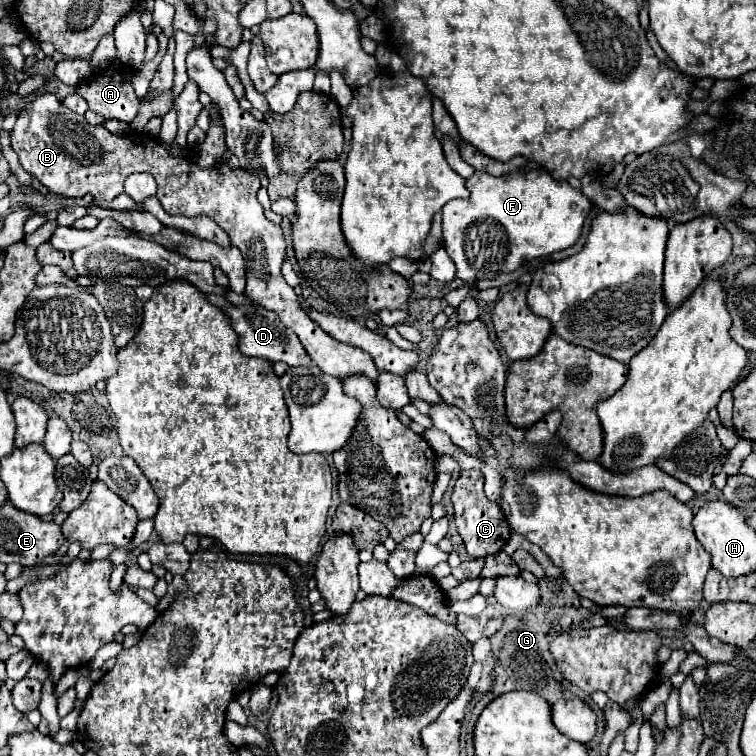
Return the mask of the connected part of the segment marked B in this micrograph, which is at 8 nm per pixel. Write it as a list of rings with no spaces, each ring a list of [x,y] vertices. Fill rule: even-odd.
[[[188,81],[182,93],[174,101],[174,109],[178,113],[178,135],[174,143],[162,143],[160,139],[146,133],[130,133],[130,135],[112,135],[104,125],[88,125],[82,115],[72,113],[62,101],[52,93],[34,95],[30,103],[26,103],[20,113],[14,129],[10,131],[10,145],[20,157],[20,165],[26,173],[36,177],[44,187],[52,193],[76,199],[90,193],[96,201],[112,201],[120,195],[120,185],[132,173],[150,173],[156,179],[158,193],[164,211],[168,215],[208,215],[212,217],[230,237],[230,243],[238,247],[248,263],[246,267],[246,291],[244,295],[270,311],[274,311],[280,321],[292,329],[300,343],[304,345],[310,359],[328,375],[348,377],[362,373],[376,381],[378,369],[368,357],[368,353],[344,345],[324,333],[316,321],[308,317],[298,305],[298,295],[290,285],[286,285],[282,277],[282,263],[286,257],[286,241],[280,225],[268,221],[262,213],[262,205],[256,199],[260,189],[260,179],[252,177],[252,173],[244,169],[232,169],[224,163],[218,163],[208,169],[200,169],[192,157],[170,157],[170,145],[186,147],[186,133],[196,124],[196,118],[202,111],[202,103],[198,101],[200,89],[194,81]]]

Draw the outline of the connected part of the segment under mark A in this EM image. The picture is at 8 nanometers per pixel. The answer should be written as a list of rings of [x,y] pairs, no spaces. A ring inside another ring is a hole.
[[[118,67],[96,73],[92,79],[80,83],[76,93],[88,101],[90,111],[104,119],[118,119],[130,123],[138,111],[138,97],[132,87],[132,71]]]

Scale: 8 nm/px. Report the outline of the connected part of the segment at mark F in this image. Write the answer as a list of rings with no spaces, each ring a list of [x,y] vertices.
[[[544,169],[510,173],[502,177],[476,171],[470,179],[466,179],[466,187],[470,191],[468,199],[450,201],[442,209],[444,249],[456,263],[456,277],[460,281],[492,281],[498,275],[516,271],[520,265],[532,259],[540,259],[572,247],[582,235],[584,221],[592,209],[592,201],[582,191],[572,189],[568,181],[552,179],[552,175]]]

